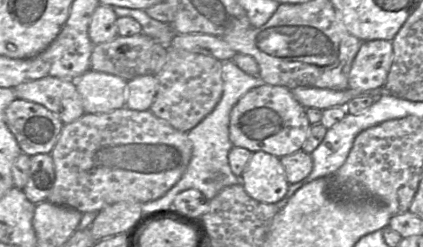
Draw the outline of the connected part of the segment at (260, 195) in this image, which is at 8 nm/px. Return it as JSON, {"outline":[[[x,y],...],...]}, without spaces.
{"outline":[[[263,151],[252,153],[240,182],[253,199],[264,203],[280,201],[290,185],[280,158]]]}

